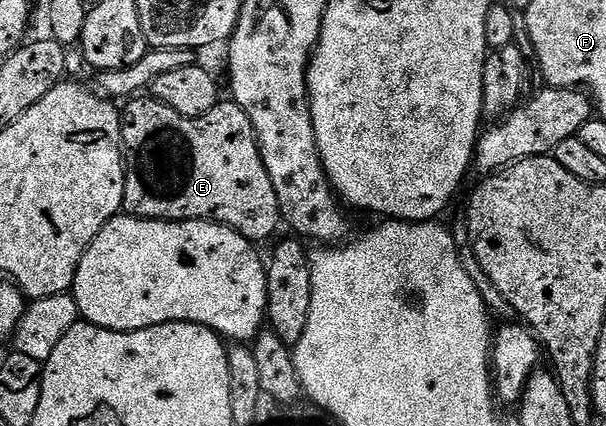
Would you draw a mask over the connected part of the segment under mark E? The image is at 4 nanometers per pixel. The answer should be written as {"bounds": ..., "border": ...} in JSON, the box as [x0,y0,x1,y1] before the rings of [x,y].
{"bounds":[122,97,281,244],"border":[[[135,97],[122,108],[123,121],[123,149],[127,165],[127,180],[125,181],[125,197],[123,198],[123,211],[128,215],[137,215],[140,219],[166,219],[168,221],[182,221],[185,219],[208,219],[211,223],[220,223],[237,233],[241,233],[252,243],[262,244],[262,239],[267,239],[278,227],[281,227],[279,202],[277,193],[273,193],[273,181],[269,181],[269,173],[265,169],[265,161],[259,152],[259,138],[255,136],[253,121],[240,109],[234,101],[220,101],[207,115],[196,119],[185,117],[160,99],[154,97]]]}

